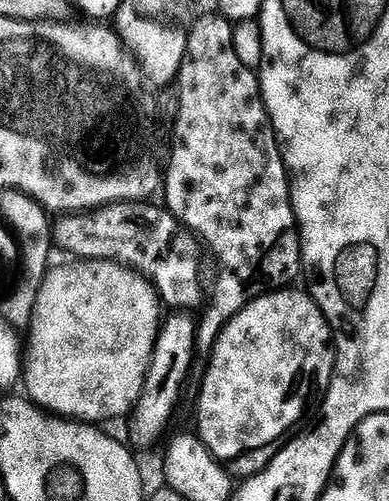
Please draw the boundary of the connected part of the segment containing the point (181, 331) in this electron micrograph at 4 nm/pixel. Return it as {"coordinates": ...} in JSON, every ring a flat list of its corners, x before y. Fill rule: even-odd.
{"coordinates":[[176,312,172,316,173,318,165,317,159,327,156,347,152,359,148,361,148,374,144,378,140,399,132,407,132,413,127,419,127,441,136,452,150,449,160,437,165,437,164,429,167,428,168,421,176,410,176,401,180,398,180,385,187,380,188,369,192,366,192,353,196,350,196,326,192,323,193,315,188,312]]}

